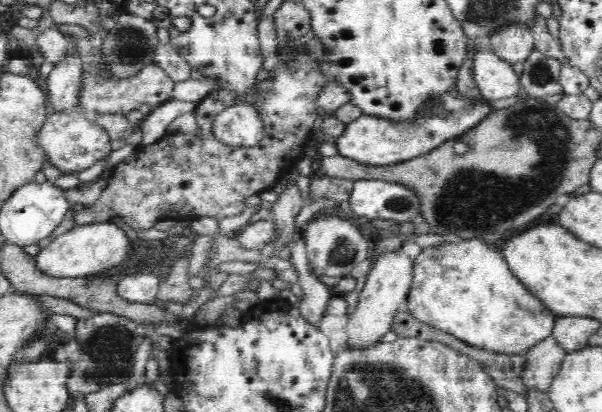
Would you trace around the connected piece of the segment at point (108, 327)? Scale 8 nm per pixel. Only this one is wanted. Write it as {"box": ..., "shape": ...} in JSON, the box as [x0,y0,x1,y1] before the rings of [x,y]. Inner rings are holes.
{"box":[51,313,139,396],"shape":[[[97,313],[95,316],[87,318],[87,320],[79,320],[74,339],[67,339],[54,347],[54,350],[51,352],[54,358],[74,360],[78,364],[74,366],[74,372],[71,373],[68,382],[70,396],[77,396],[77,394],[78,396],[85,396],[95,392],[95,390],[99,390],[99,388],[103,388],[103,386],[123,382],[128,378],[133,370],[137,344],[139,344],[139,338],[125,328],[128,321],[131,320],[112,313]]]}

